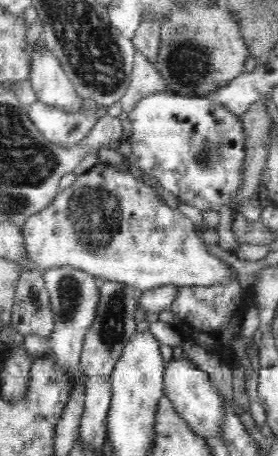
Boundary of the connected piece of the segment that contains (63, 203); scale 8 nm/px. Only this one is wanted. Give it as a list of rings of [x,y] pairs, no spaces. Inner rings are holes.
[[[104,161],[77,175],[75,182],[58,192],[41,212],[30,216],[21,226],[27,257],[33,259],[35,270],[44,272],[49,267],[74,266],[92,274],[98,280],[108,279],[148,291],[173,284],[180,287],[218,286],[231,281],[233,270],[223,260],[210,254],[204,247],[196,226],[179,209],[162,202],[157,190],[145,178],[122,173]]]

